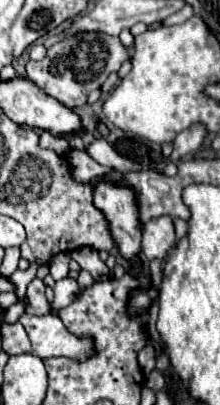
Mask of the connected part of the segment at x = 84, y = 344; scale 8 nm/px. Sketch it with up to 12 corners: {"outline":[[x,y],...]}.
{"outline":[[57,315],[17,319],[41,359],[93,355],[93,341],[73,337]]}

